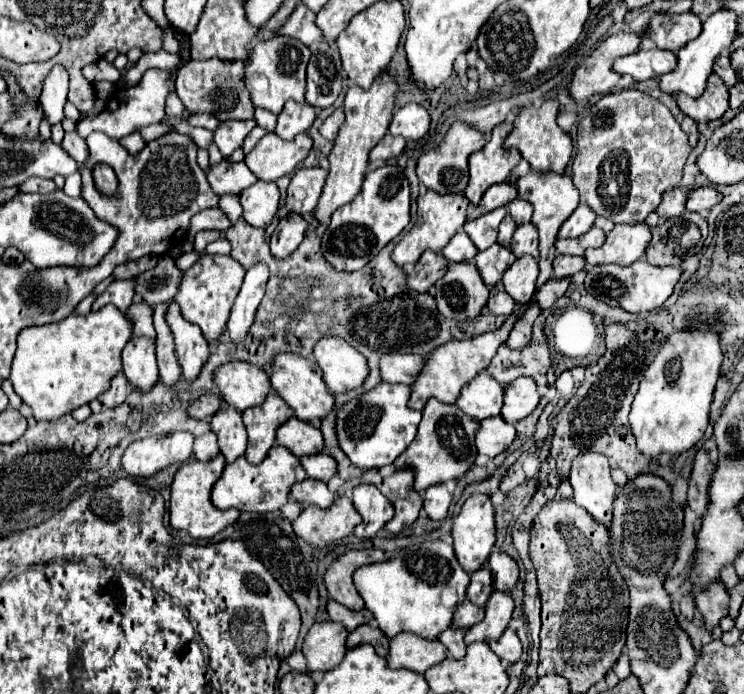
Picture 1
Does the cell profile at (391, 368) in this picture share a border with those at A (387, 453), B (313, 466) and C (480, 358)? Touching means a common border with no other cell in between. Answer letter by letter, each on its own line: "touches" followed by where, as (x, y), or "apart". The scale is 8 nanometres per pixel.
A: touches (395, 382)
B: apart
C: touches (419, 372)

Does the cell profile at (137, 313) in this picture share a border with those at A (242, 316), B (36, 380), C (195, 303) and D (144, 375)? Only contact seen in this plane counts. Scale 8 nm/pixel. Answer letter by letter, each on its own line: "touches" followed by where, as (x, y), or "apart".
A: apart
B: touches (129, 321)
C: apart
D: touches (143, 335)

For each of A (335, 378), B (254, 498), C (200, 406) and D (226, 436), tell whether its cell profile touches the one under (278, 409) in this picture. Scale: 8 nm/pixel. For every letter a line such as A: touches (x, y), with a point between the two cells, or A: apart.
A: apart
B: touches (261, 460)
C: apart
D: touches (246, 432)

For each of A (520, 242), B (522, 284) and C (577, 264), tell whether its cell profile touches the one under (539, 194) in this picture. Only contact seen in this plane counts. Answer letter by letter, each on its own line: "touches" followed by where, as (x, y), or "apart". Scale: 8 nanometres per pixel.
A: touches (538, 238)
B: touches (538, 273)
C: touches (552, 263)

